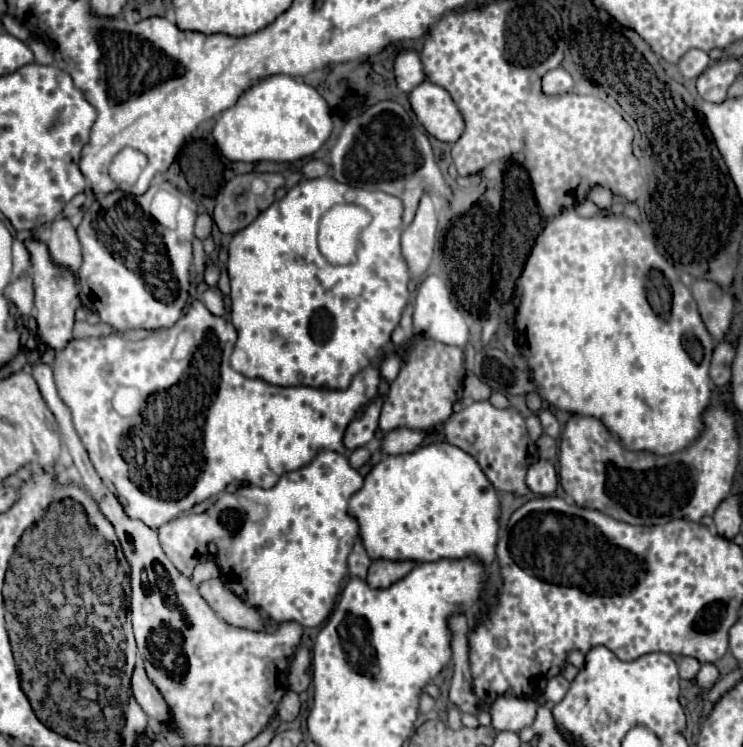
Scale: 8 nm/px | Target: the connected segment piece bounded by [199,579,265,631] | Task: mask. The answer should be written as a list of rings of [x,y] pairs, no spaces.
[[[209,579],[199,585],[199,593],[203,599],[209,603],[209,607],[221,615],[227,623],[241,627],[241,629],[251,629],[251,631],[263,631],[263,619],[259,617],[257,609],[251,609],[245,605],[239,597],[235,597],[221,579]]]

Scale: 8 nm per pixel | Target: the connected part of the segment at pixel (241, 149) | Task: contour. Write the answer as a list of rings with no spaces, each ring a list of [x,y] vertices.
[[[273,75],[253,85],[233,107],[221,113],[213,127],[213,137],[229,161],[289,163],[319,151],[331,129],[329,105],[311,85],[287,75]]]

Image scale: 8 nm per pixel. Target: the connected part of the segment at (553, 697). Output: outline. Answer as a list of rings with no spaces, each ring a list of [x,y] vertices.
[[[557,675],[557,677],[553,677],[553,679],[547,683],[543,697],[545,697],[547,701],[551,701],[551,703],[559,703],[559,701],[567,695],[569,685],[571,685],[571,683],[569,683],[563,675]]]

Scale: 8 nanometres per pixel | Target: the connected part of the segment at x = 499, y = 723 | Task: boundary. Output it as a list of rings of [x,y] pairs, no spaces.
[[[503,695],[493,701],[489,715],[497,731],[521,731],[535,721],[537,705],[531,699]]]

